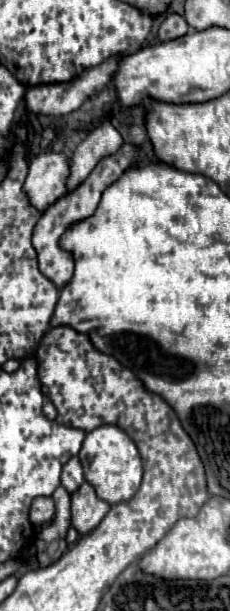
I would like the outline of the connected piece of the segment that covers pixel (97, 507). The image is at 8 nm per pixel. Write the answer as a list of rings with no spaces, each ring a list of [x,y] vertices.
[[[84,482],[72,494],[72,528],[76,528],[80,534],[88,534],[102,522],[108,510],[110,504],[100,500],[94,488],[88,482]]]

